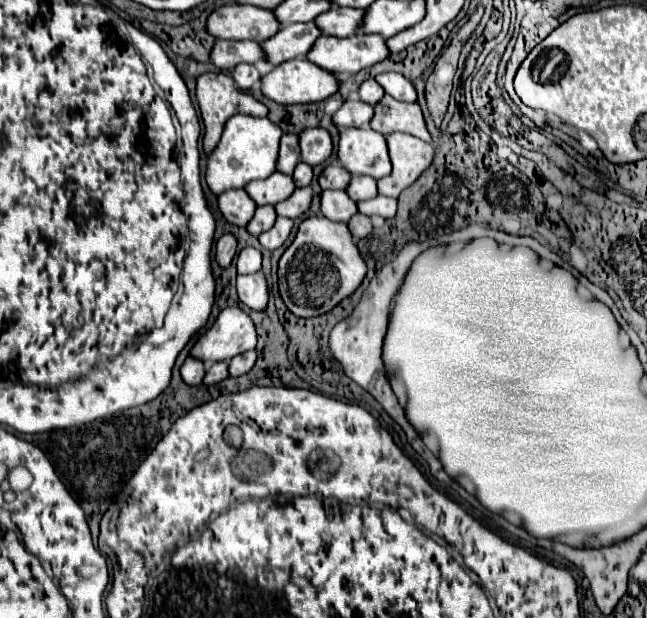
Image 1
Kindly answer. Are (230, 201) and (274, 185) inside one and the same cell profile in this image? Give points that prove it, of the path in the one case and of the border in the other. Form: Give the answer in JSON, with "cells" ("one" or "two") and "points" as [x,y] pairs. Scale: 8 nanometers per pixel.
{"cells":"two","points":[[244,188],[247,191],[247,194],[249,194],[249,196],[253,198],[254,203],[257,203],[258,207]]}

